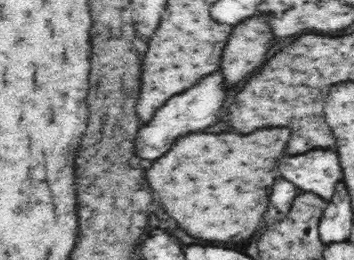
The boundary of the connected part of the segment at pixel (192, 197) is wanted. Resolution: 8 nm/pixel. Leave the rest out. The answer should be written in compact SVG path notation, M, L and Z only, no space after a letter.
M262 128L262 130L258 130L258 132L254 132L254 134L248 134L248 136L242 136L242 134L188 134L188 136L184 136L184 138L178 138L176 140L176 144L172 146L172 150L168 152L168 154L164 154L162 158L158 158L158 160L154 160L154 164L152 164L152 168L150 170L146 170L146 178L148 178L148 184L152 186L152 190L154 190L154 198L156 200L160 200L162 202L162 206L166 208L166 212L188 232L188 234L192 234L192 236L196 236L196 238L202 238L202 240L220 240L220 242L240 242L242 238L250 238L256 230L258 230L258 226L260 226L260 222L262 222L262 214L266 212L266 208L268 208L268 200L270 200L270 194L272 194L272 184L274 184L274 180L280 176L280 172L278 172L278 168L276 168L276 152L272 152L272 150L284 150L284 146L286 146L286 142L288 142L288 138L290 138L290 132L288 132L288 128Z

